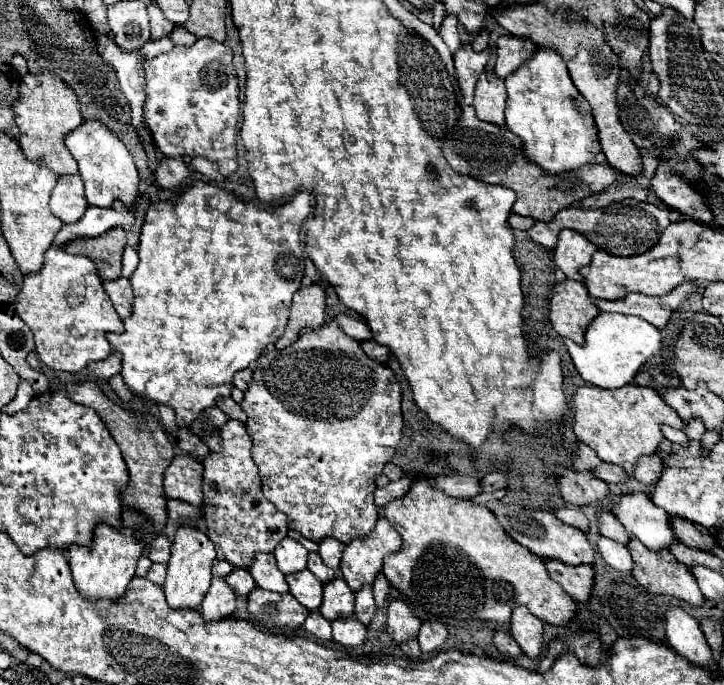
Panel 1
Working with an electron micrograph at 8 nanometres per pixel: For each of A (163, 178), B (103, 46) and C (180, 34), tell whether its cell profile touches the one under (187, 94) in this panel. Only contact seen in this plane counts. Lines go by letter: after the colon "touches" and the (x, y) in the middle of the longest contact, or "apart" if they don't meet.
A: touches (173, 157)
B: touches (144, 89)
C: touches (185, 45)

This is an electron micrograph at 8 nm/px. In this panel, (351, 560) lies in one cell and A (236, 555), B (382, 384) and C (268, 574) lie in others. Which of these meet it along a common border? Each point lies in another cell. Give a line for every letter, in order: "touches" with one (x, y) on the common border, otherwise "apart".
A: apart
B: touches (366, 536)
C: apart

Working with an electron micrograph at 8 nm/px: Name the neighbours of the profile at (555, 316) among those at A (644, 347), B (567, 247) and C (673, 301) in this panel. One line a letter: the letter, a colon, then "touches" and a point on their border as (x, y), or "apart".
A: touches (584, 333)
B: touches (575, 280)
C: touches (597, 305)

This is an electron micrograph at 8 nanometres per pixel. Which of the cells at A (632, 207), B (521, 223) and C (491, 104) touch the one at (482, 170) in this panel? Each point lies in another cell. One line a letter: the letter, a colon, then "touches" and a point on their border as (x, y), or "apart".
A: touches (556, 213)
B: touches (524, 216)
C: touches (474, 108)

